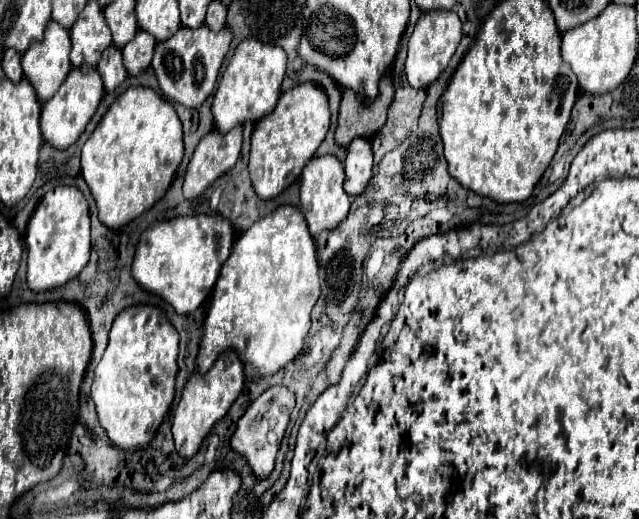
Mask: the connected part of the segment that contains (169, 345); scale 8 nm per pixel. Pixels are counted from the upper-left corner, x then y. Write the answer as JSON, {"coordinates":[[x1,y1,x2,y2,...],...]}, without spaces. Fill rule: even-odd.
{"coordinates":[[154,306,126,308,126,312,122,312,122,316,114,320,108,348,96,368,96,378,92,384,92,400,96,402,98,420,114,446,122,450,138,450,148,446,150,440,156,436,156,430,162,424,166,412,170,410,176,394,178,342,180,338,176,328,168,322,166,314,160,308]]}

